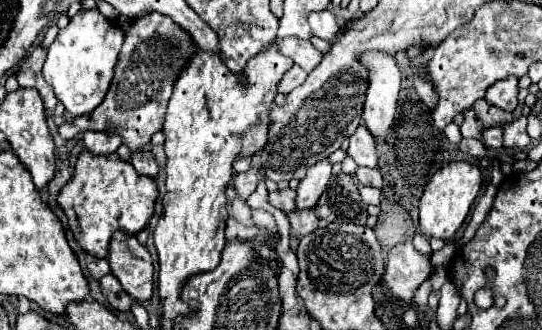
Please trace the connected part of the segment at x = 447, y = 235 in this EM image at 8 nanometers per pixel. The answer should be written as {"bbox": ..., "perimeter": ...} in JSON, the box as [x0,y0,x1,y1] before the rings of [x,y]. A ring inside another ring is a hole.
{"bbox":[419,161,483,241],"perimeter":[[[459,161],[459,163],[449,163],[447,167],[439,169],[429,181],[429,185],[425,187],[419,201],[419,233],[423,233],[427,239],[437,237],[437,239],[449,241],[455,235],[455,231],[463,225],[475,197],[479,195],[481,183],[483,179],[477,165]]]}

